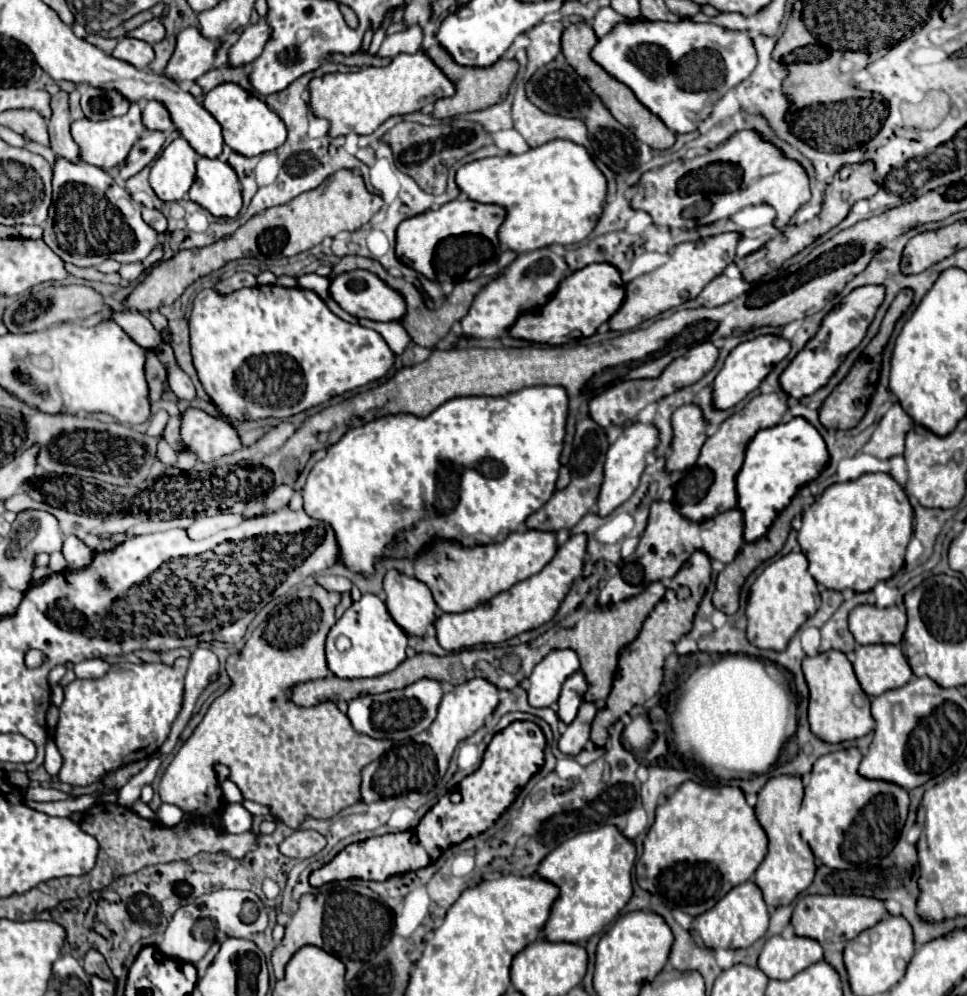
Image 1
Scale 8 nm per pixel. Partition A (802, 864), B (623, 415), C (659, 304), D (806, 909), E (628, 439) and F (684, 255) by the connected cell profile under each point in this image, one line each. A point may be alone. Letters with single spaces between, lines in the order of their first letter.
A
B
C F
D
E

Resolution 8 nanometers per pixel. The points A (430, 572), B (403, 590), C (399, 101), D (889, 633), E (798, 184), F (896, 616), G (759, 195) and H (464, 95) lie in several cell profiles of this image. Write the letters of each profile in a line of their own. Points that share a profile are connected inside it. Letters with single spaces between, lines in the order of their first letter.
A
B
C
D F
E G
H

